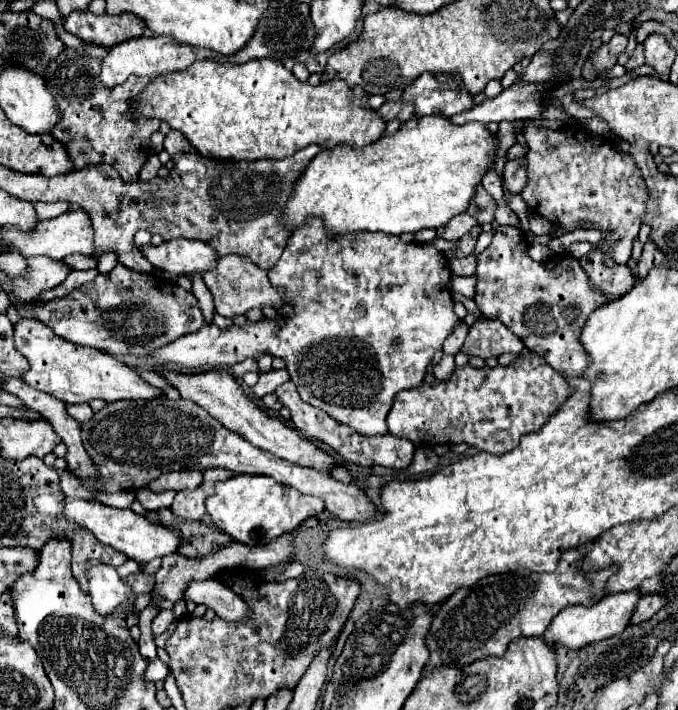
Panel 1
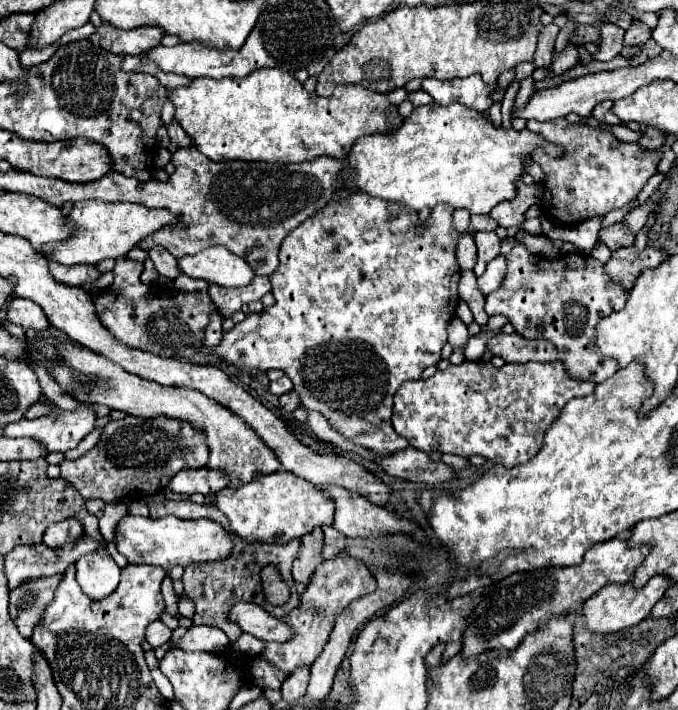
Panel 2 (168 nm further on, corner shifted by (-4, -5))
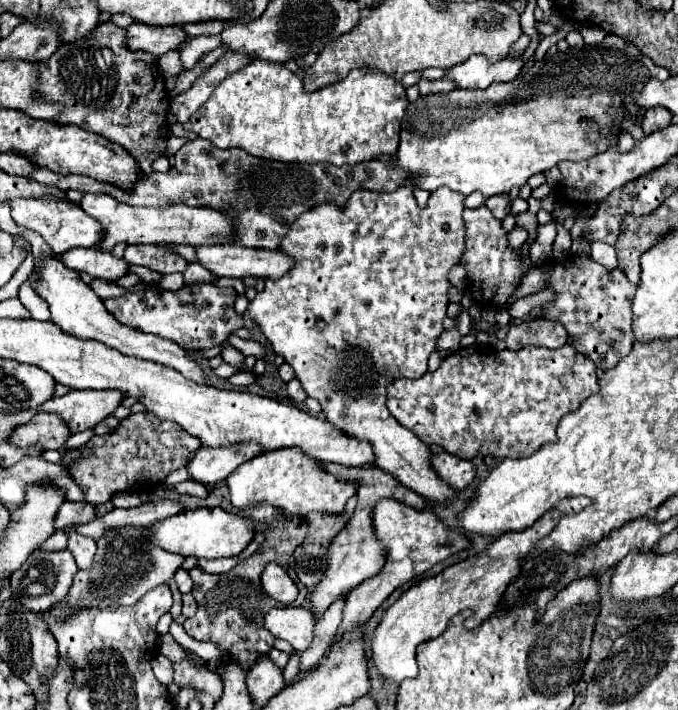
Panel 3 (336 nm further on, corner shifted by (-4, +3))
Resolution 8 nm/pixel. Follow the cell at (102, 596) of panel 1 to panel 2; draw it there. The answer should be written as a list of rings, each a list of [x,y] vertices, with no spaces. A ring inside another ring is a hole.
[[[97,552],[85,554],[75,562],[75,568],[79,586],[93,600],[109,596],[119,584],[121,568],[113,562],[111,556],[97,556]]]

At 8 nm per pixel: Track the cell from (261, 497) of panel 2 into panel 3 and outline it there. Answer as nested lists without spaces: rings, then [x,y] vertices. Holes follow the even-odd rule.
[[[293,448],[271,450],[255,456],[241,464],[229,478],[227,488],[231,496],[231,504],[237,510],[247,510],[259,504],[271,504],[281,508],[287,514],[307,516],[309,512],[325,512],[325,514],[341,514],[345,502],[355,494],[357,486],[335,480],[333,474],[323,472],[315,466],[315,460],[301,456],[301,452]]]

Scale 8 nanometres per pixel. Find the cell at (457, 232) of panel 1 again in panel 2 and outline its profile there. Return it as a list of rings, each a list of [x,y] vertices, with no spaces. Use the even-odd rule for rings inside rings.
[[[471,216],[471,224],[469,230],[473,232],[481,232],[481,230],[495,230],[499,224],[491,218],[491,216]]]

